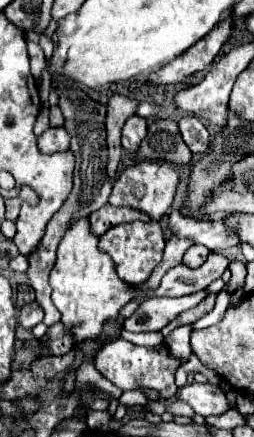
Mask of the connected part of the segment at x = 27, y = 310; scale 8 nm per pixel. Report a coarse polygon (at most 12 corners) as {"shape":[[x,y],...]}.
{"shape":[[36,301],[20,309],[18,323],[32,329],[44,319],[44,311]]}

